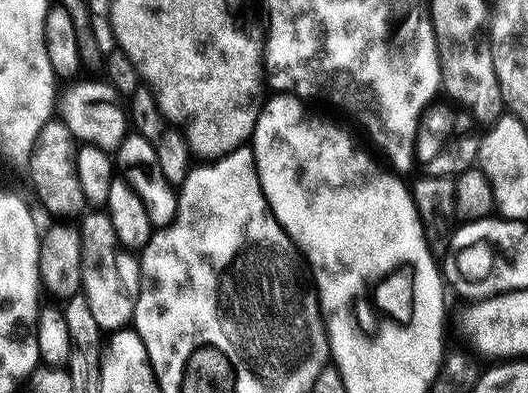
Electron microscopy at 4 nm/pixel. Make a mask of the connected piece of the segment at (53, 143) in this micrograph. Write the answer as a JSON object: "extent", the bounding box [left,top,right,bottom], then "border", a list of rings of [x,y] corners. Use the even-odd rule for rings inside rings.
{"extent":[27,119,87,219],"border":[[[51,119],[45,124],[43,131],[39,131],[37,142],[33,144],[33,153],[27,162],[29,177],[33,180],[33,189],[37,192],[38,199],[45,204],[46,211],[54,213],[57,216],[54,218],[57,219],[73,219],[73,216],[76,218],[78,215],[84,214],[87,209],[83,187],[79,187],[79,175],[77,174],[78,148],[78,142],[71,135],[67,126],[59,119]]]}

